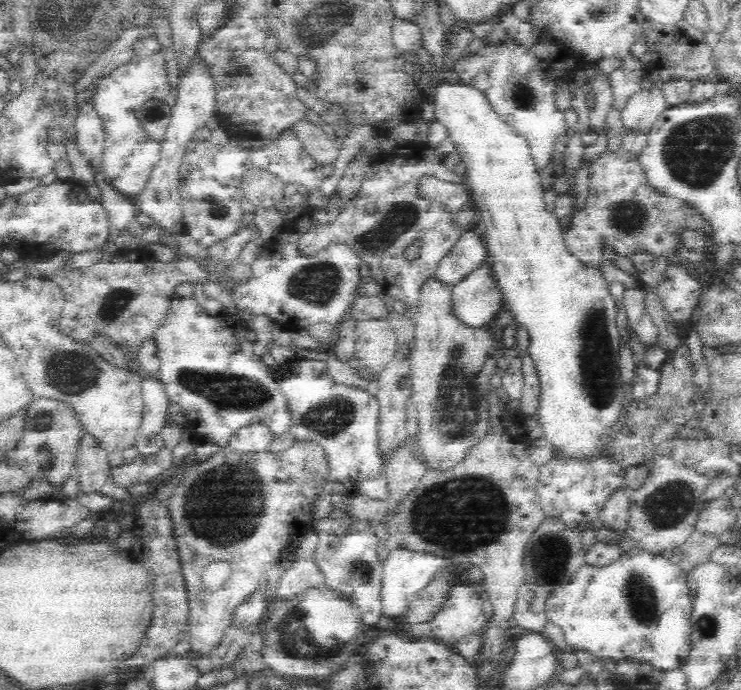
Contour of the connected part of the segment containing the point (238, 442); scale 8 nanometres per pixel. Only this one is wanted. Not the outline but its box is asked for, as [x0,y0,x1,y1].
[229,422,274,454]

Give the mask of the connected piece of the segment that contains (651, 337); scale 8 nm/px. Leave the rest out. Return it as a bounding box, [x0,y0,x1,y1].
[619,287,658,349]

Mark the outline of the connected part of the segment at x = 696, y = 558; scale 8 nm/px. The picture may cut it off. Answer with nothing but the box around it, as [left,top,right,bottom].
[676,532,720,573]

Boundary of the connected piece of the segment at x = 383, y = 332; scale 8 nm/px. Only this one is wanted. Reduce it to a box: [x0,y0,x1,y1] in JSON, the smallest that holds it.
[356,319,397,376]

